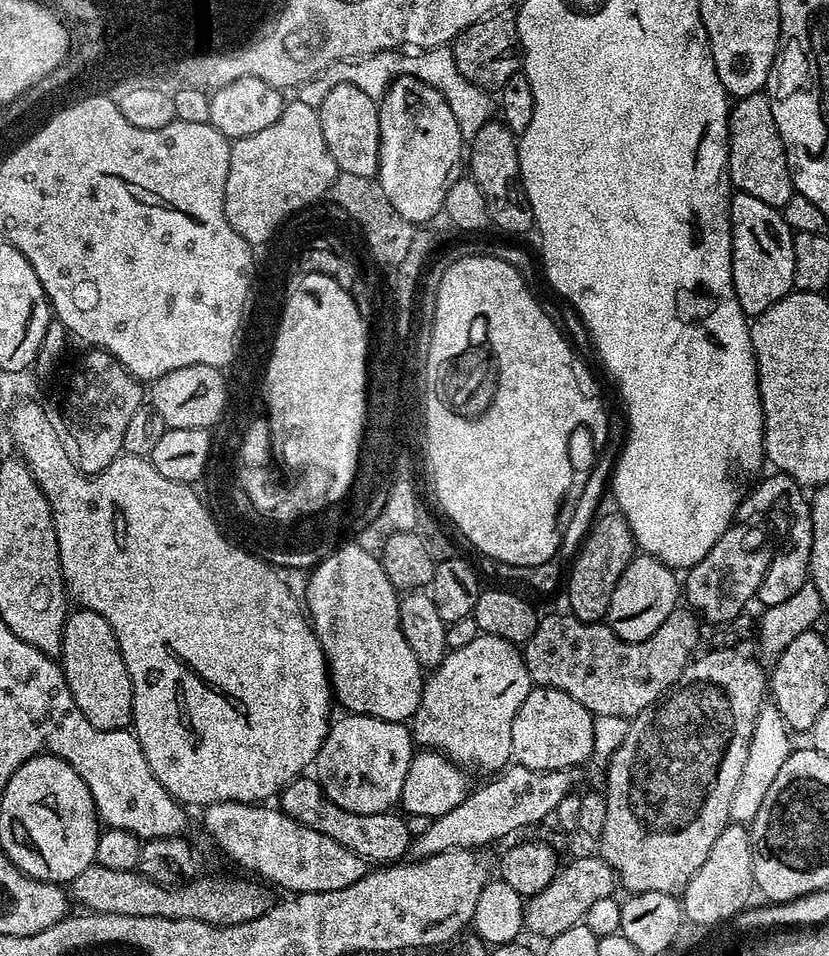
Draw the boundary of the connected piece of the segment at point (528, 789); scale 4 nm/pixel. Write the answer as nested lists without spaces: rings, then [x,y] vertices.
[[[513,763],[499,773],[497,780],[489,782],[485,788],[469,791],[467,798],[454,810],[435,817],[429,828],[424,828],[413,839],[410,852],[413,857],[427,858],[443,852],[475,849],[475,844],[496,840],[507,832],[528,828],[539,820],[555,813],[559,802],[573,791],[572,780],[567,771],[539,772]]]

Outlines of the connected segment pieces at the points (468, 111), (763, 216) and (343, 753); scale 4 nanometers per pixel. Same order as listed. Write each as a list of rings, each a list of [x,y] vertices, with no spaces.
[[[448,46],[427,50],[404,50],[399,54],[395,51],[376,52],[357,59],[355,62],[337,63],[335,66],[325,69],[319,78],[301,85],[298,88],[298,94],[300,94],[298,100],[299,103],[316,108],[326,93],[336,84],[353,84],[358,86],[358,90],[362,90],[366,95],[376,98],[385,91],[386,81],[395,76],[414,76],[417,80],[426,82],[434,90],[438,90],[442,94],[442,98],[446,98],[451,112],[454,113],[454,119],[458,121],[460,135],[465,138],[476,136],[478,130],[493,119],[493,97],[491,100],[488,97],[491,95],[485,89],[474,86],[470,82],[466,82],[466,78],[462,78],[462,74],[452,57],[452,49]]]
[[[736,192],[730,200],[732,217],[732,285],[742,310],[752,318],[794,288],[794,235],[784,221],[781,209],[772,208],[759,198]]]
[[[344,714],[340,721],[333,723],[328,730],[328,736],[320,747],[314,761],[315,779],[320,781],[324,793],[334,801],[339,808],[345,808],[358,814],[374,814],[386,812],[399,801],[402,782],[406,782],[406,770],[414,755],[414,736],[408,732],[403,723],[390,720],[379,720],[373,716],[358,716]]]

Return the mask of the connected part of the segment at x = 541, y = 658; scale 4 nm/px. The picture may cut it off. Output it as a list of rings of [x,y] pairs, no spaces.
[[[680,606],[668,615],[666,622],[662,622],[662,626],[658,626],[658,630],[650,638],[630,642],[614,635],[604,622],[591,624],[571,614],[548,616],[537,623],[534,634],[523,645],[522,651],[524,661],[528,664],[528,672],[537,685],[562,689],[570,694],[570,698],[582,702],[582,706],[586,706],[596,716],[635,718],[679,685],[684,669],[694,660],[692,651],[700,640],[699,623],[701,621],[687,607]]]

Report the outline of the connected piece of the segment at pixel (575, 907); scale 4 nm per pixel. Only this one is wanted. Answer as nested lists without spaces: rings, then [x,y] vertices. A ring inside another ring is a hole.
[[[599,855],[580,856],[573,864],[568,864],[557,871],[556,876],[541,892],[527,897],[524,905],[524,928],[536,936],[551,938],[570,930],[581,923],[598,898],[613,895],[618,888],[618,881],[612,867],[601,860]]]

